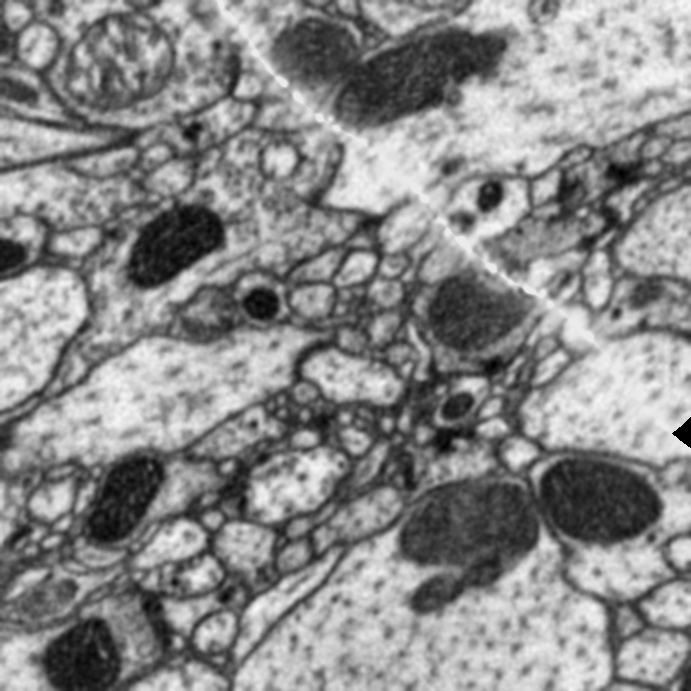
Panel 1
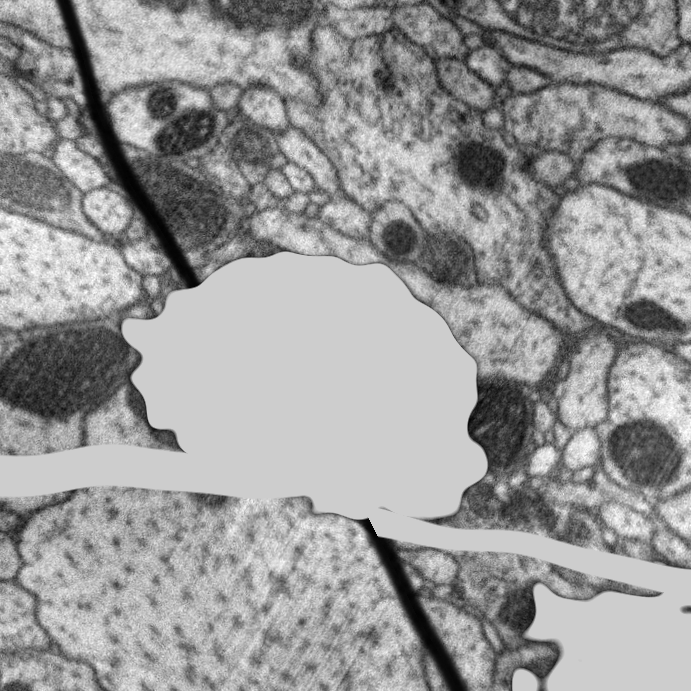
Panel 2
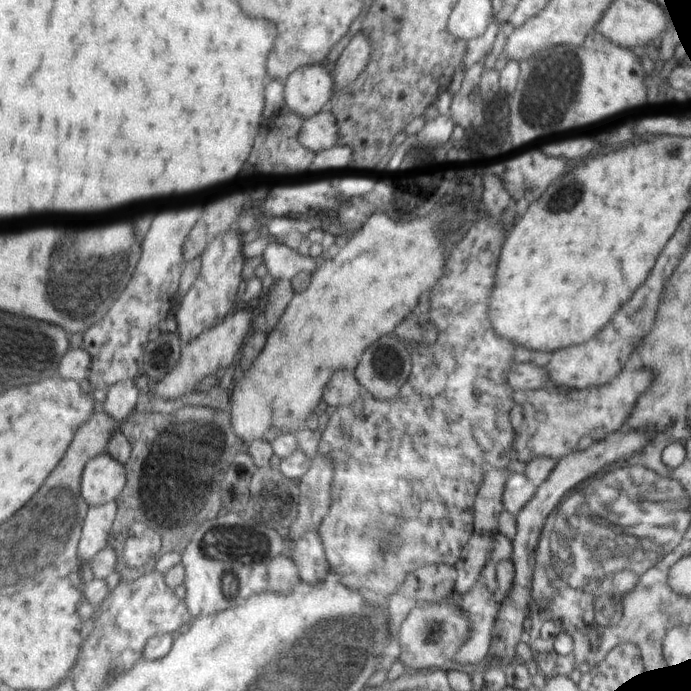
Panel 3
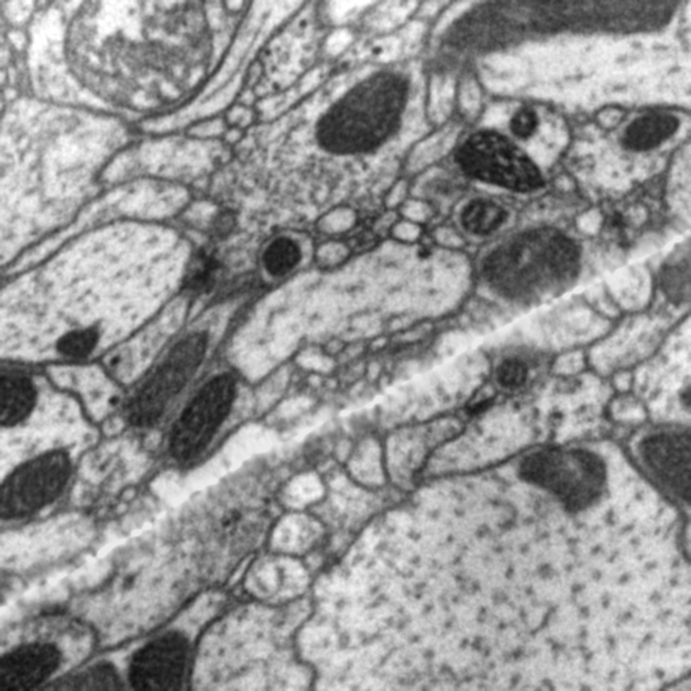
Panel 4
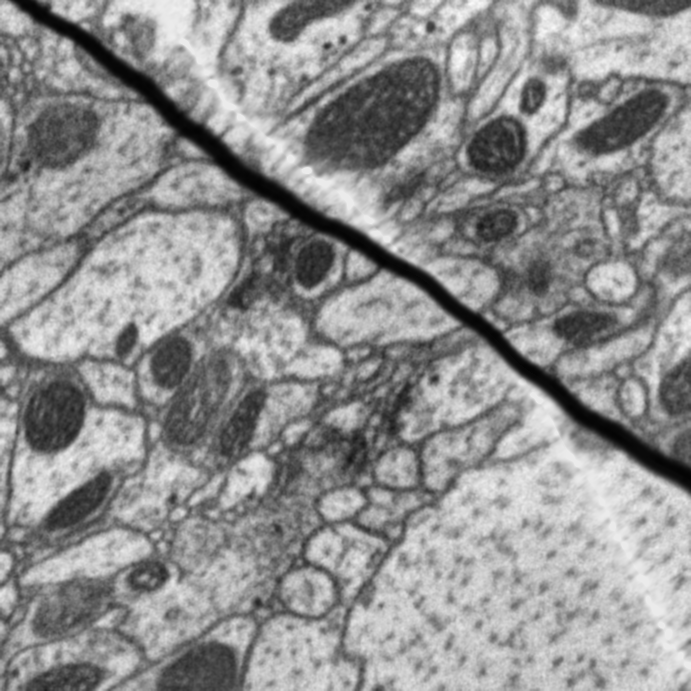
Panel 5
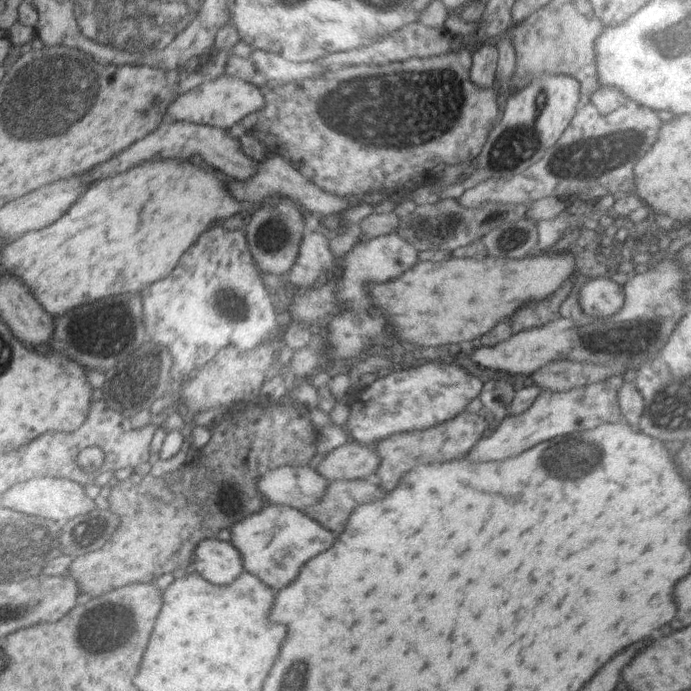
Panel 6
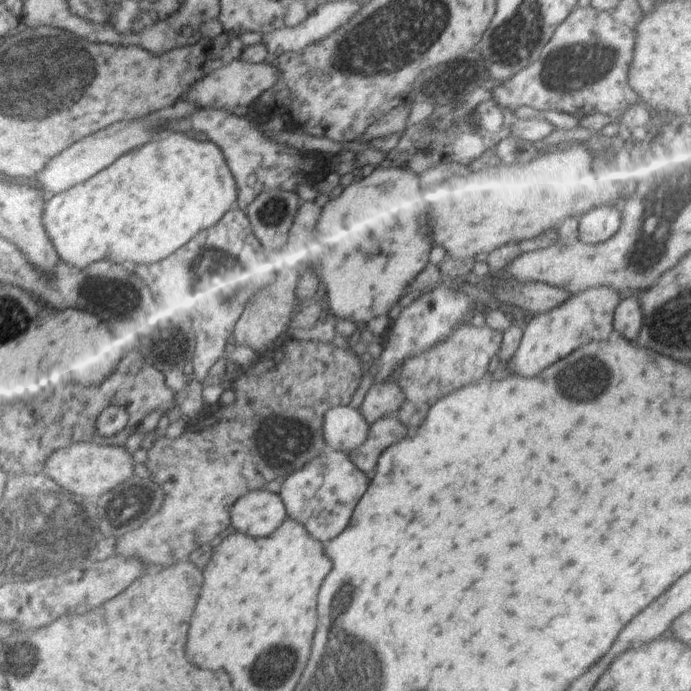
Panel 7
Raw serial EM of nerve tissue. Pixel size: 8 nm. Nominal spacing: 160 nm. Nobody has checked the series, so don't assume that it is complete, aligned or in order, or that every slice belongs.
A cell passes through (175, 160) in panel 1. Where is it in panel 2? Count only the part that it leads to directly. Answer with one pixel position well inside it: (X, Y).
(463, 86)

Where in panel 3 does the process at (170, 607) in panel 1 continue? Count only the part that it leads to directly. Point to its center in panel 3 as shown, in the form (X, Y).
(354, 55)

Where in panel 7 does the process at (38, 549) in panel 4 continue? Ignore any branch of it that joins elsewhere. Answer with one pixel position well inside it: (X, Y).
(90, 469)

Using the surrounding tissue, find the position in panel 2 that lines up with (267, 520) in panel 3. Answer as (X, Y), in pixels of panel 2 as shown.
(238, 130)

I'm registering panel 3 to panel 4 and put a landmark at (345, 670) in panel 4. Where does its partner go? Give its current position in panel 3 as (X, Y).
(212, 29)

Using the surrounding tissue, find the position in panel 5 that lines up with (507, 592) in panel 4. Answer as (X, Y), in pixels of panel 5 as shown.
(530, 589)

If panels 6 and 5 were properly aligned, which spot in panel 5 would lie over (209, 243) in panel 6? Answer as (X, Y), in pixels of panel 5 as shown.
(254, 281)

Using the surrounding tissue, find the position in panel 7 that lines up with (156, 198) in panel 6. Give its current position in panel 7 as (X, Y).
(159, 177)

